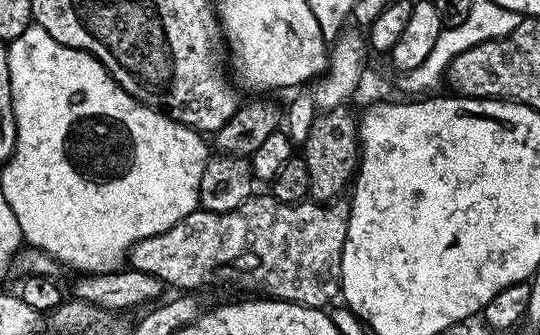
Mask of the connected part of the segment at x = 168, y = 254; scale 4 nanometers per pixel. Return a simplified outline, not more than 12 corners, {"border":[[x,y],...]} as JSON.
{"border":[[256,193],[128,251],[169,288],[342,295],[349,204]]}

